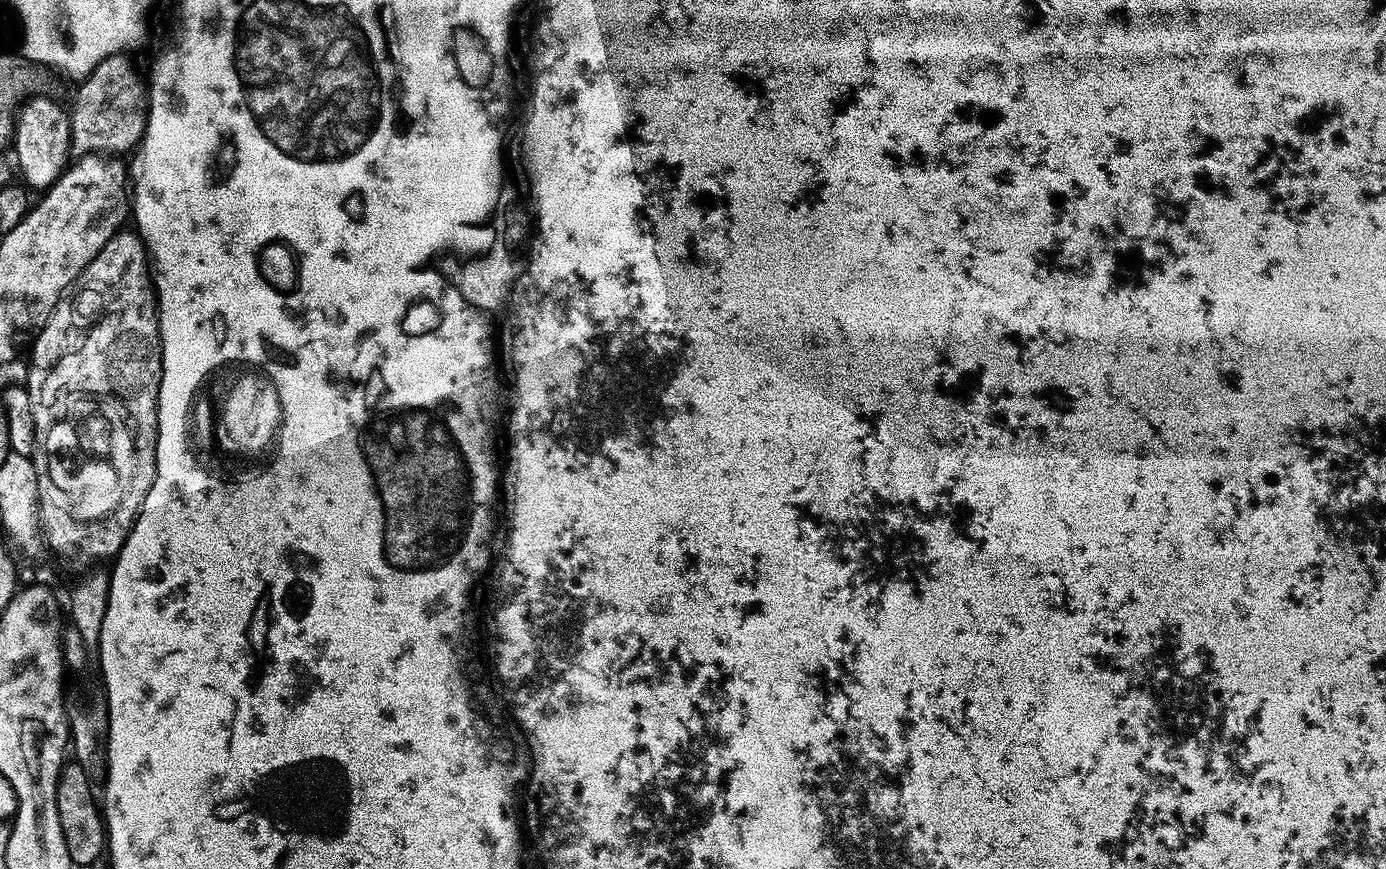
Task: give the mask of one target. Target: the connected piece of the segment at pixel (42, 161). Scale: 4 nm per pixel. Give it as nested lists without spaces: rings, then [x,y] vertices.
[[[36,96],[29,99],[16,117],[14,149],[16,160],[20,163],[23,183],[29,189],[47,190],[56,183],[70,163],[70,145],[72,143],[72,125],[67,111],[55,104],[55,99]]]

